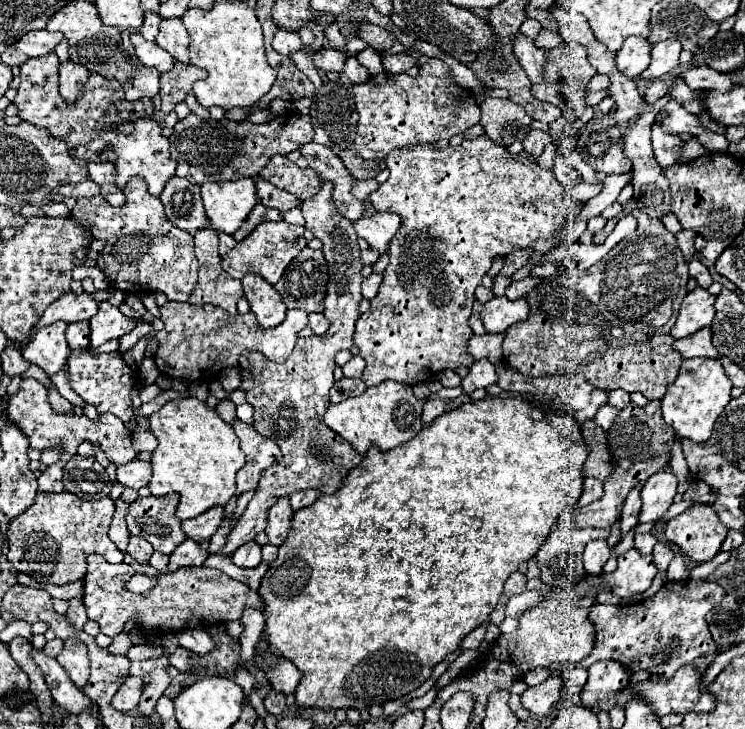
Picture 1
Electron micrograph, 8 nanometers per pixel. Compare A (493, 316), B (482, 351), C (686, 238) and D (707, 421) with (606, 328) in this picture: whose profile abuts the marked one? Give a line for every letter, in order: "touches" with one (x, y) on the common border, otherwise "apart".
A: touches (525, 319)
B: touches (501, 347)
C: touches (680, 251)
D: touches (673, 381)

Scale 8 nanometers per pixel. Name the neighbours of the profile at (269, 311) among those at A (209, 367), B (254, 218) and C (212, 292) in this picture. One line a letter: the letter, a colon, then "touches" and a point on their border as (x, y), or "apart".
A: touches (268, 327)
B: apart
C: touches (242, 288)

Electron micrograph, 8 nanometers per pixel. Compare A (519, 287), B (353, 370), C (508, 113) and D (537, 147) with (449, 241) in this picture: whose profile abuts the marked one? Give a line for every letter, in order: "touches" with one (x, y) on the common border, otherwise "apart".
A: apart
B: touches (364, 363)
C: touches (494, 141)
D: touches (530, 154)

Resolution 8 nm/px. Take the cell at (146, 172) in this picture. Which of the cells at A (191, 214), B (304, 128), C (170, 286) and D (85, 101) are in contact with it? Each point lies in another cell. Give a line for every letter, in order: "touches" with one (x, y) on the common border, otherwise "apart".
A: touches (166, 184)
B: touches (170, 156)
C: touches (144, 181)
D: touches (128, 134)

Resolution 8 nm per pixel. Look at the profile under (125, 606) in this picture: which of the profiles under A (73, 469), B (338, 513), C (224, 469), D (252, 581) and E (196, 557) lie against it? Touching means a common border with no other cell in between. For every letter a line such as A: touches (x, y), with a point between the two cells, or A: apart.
A: apart
B: touches (262, 599)
C: apart
D: touches (243, 583)
E: touches (184, 567)

